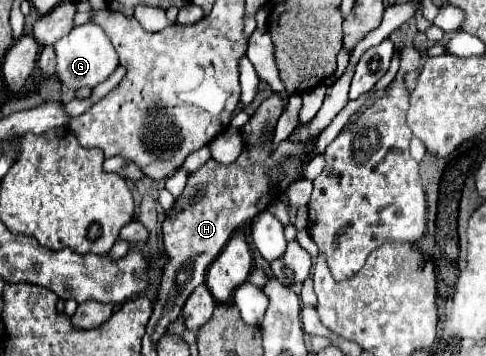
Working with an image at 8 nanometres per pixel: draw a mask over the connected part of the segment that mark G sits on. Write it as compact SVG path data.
M95 23L75 27L69 35L55 43L55 51L57 51L57 77L63 85L71 89L95 87L97 83L105 81L119 65L117 51L113 49L107 33Z

